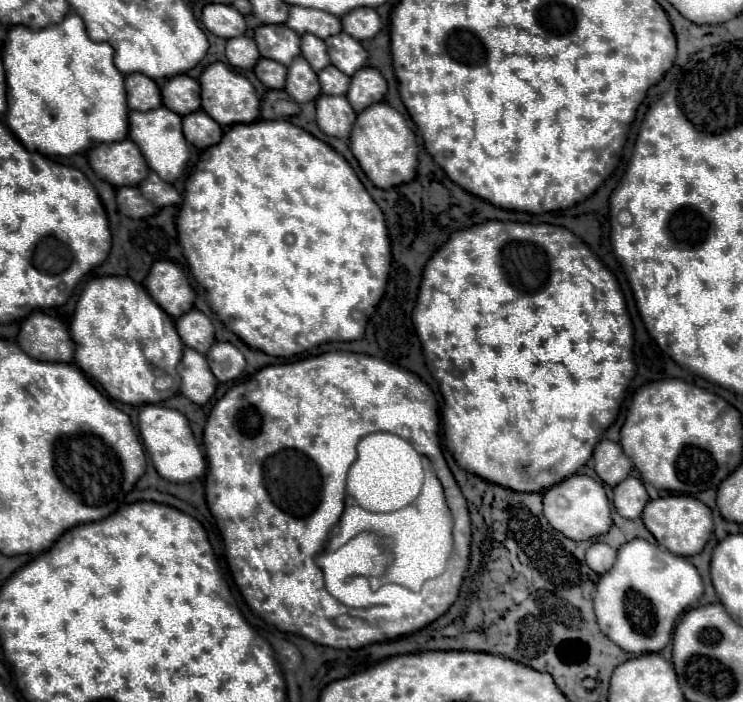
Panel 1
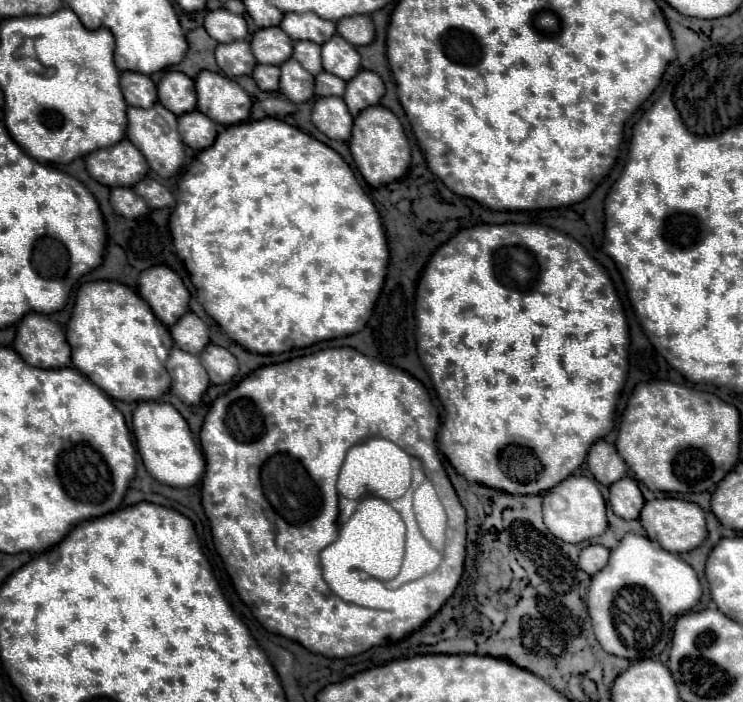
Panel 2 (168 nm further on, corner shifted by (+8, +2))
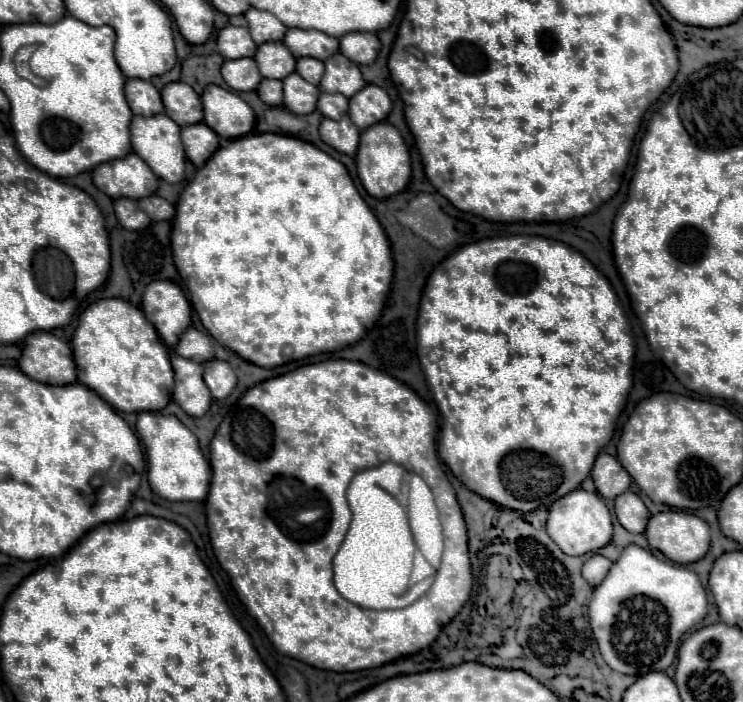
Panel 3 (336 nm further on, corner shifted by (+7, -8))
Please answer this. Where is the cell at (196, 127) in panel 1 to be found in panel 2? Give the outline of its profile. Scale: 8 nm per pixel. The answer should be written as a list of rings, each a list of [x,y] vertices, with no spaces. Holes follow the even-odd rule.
[[[191,111],[179,117],[179,133],[185,145],[195,151],[207,149],[217,137],[217,125],[209,121],[201,111]]]

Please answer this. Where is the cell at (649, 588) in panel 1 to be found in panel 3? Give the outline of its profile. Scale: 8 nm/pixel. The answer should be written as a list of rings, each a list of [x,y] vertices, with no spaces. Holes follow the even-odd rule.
[[[628,545],[588,603],[592,633],[604,661],[624,675],[666,671],[678,653],[682,635],[708,613],[706,591],[698,575],[676,563],[660,561],[650,551]]]

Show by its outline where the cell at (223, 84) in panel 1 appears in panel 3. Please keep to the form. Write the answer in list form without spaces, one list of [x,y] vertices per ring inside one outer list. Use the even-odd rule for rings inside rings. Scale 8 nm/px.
[[[218,85],[206,87],[202,93],[204,123],[224,139],[236,139],[252,133],[254,111],[236,93]]]

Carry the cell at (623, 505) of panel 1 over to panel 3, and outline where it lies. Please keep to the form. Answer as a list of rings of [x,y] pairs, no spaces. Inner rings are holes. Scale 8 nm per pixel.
[[[626,491],[626,493],[618,495],[618,499],[614,503],[616,503],[616,517],[618,517],[620,525],[630,533],[644,533],[650,513],[648,513],[646,505],[642,503],[642,499],[636,493]]]

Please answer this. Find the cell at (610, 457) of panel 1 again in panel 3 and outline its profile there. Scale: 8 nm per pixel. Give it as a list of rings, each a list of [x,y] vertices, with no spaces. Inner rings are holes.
[[[600,453],[594,467],[592,467],[592,479],[598,489],[598,493],[604,499],[614,499],[620,493],[624,493],[630,487],[630,475],[628,471],[616,461],[616,457],[608,453]]]

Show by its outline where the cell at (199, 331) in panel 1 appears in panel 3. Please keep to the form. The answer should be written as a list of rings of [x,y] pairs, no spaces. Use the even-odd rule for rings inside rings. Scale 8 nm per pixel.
[[[190,327],[186,335],[182,335],[182,339],[178,341],[176,353],[186,359],[192,359],[194,363],[206,363],[214,359],[214,349],[212,349],[210,339],[204,333],[196,331],[194,327]]]

